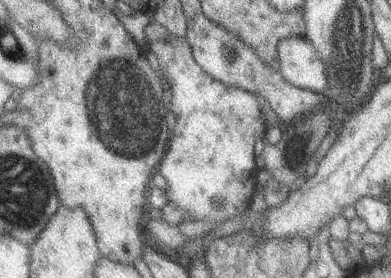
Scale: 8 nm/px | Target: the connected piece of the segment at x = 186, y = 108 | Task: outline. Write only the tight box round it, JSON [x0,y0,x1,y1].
[144,22,265,222]

